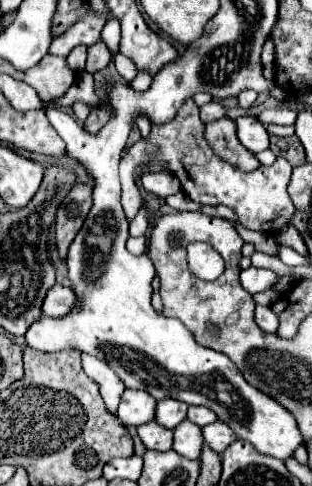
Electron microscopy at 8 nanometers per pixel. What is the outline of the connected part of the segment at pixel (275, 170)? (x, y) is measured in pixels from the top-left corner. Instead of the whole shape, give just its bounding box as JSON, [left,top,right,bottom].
[119,99,295,233]

